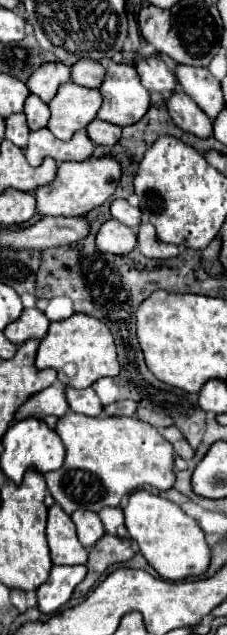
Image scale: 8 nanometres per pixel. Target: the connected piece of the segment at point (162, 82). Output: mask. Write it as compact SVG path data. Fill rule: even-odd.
M139 58L137 72L149 92L167 92L167 96L171 96L179 86L177 76L165 66L161 58Z

